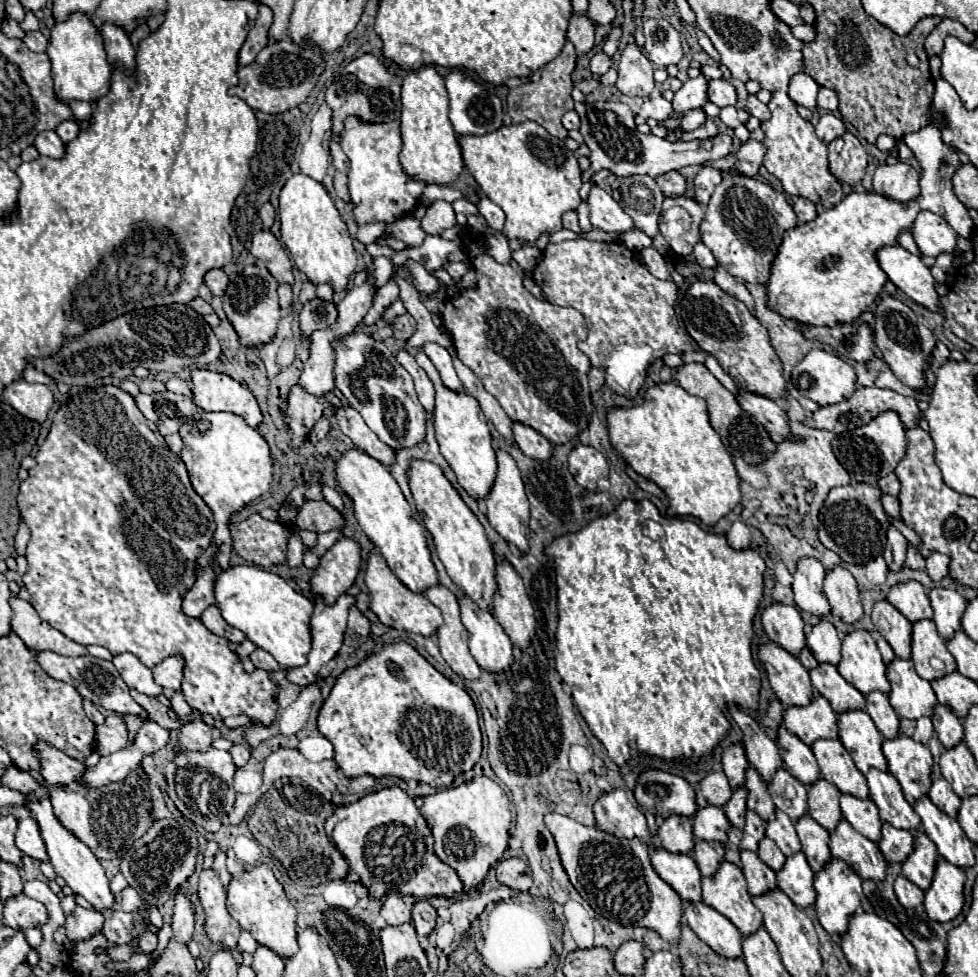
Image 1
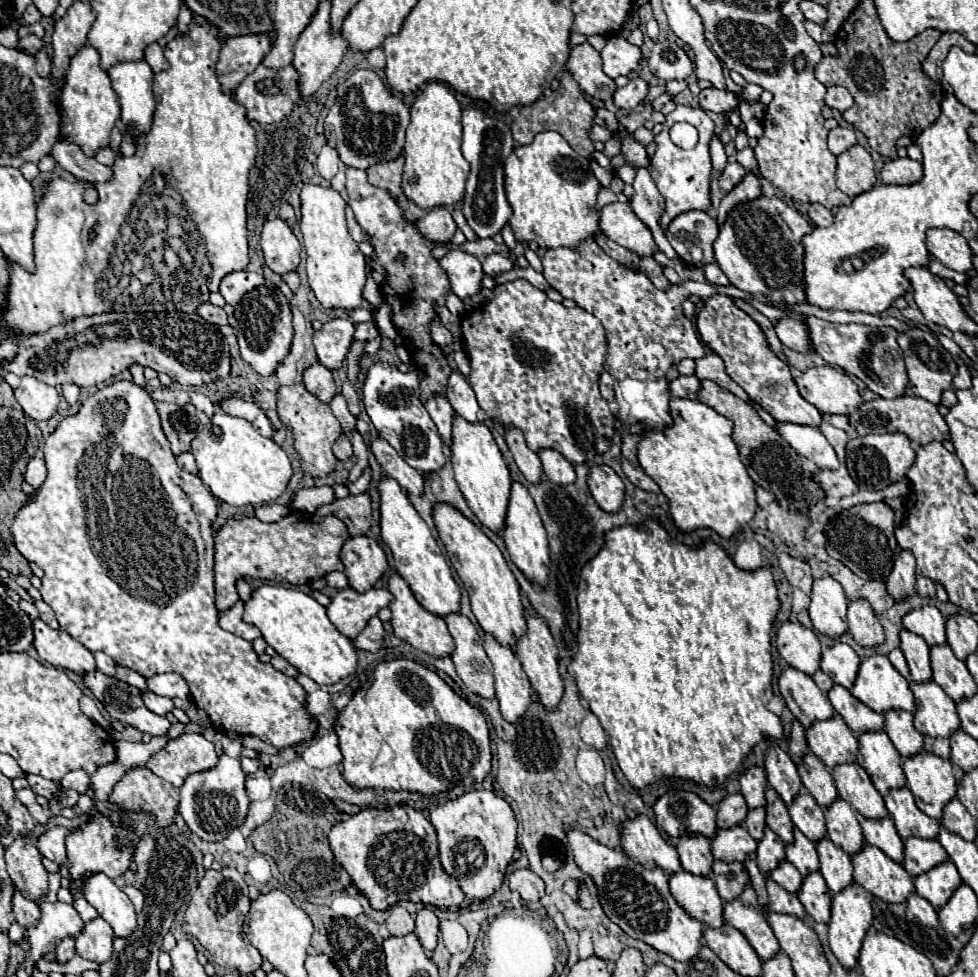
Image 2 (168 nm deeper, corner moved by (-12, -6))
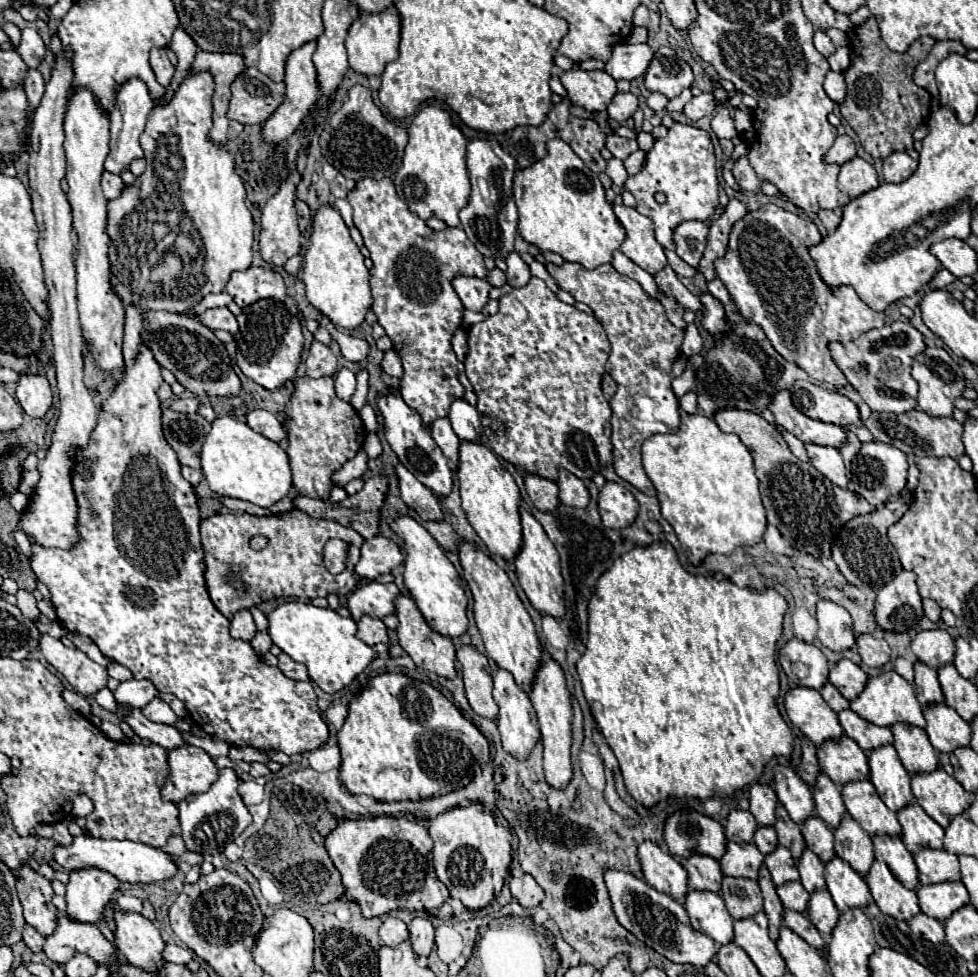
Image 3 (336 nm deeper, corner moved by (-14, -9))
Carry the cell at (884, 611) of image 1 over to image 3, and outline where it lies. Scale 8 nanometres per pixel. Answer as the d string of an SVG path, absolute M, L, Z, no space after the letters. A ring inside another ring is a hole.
M916 661L914 673L916 673L914 689L916 689L916 697L922 705L928 705L930 701L944 701L942 689L938 683L938 673L932 667L928 667L922 661Z

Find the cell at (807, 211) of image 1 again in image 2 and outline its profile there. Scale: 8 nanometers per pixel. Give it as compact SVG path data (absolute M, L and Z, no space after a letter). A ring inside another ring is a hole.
M810 204L808 218L810 218L816 226L830 226L830 224L834 222L832 212L830 212L826 206L822 206L822 204Z

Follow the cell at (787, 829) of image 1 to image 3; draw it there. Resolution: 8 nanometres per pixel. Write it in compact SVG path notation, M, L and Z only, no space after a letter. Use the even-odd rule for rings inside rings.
M804 849L802 857L796 861L798 873L800 873L800 881L804 885L804 889L808 893L814 893L816 889L824 889L824 863L820 861L820 857L816 853L812 853L810 849Z

